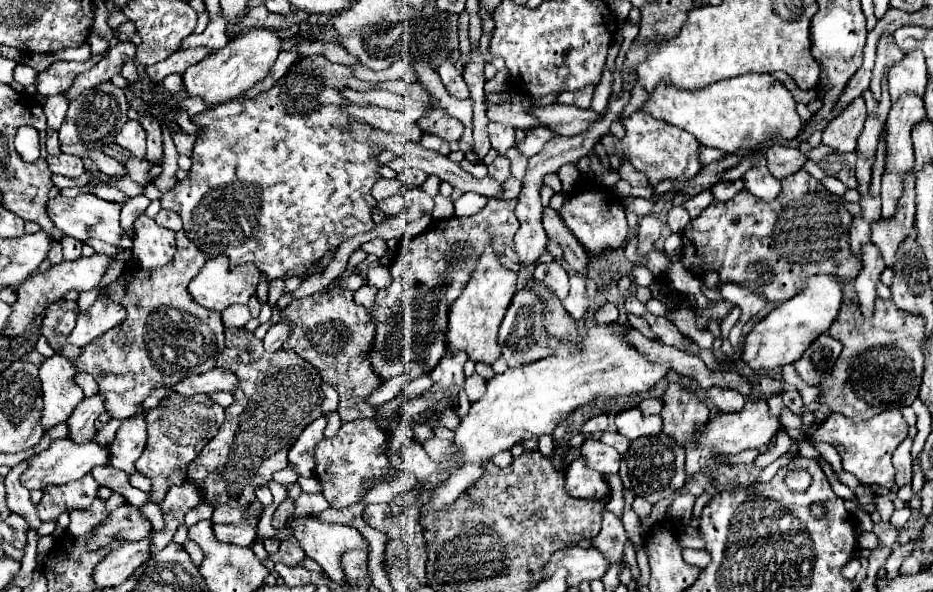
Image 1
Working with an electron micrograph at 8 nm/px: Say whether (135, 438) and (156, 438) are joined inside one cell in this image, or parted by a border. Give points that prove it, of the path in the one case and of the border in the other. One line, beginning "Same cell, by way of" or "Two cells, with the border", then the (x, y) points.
Two cells, with the border (138, 472), (135, 465), (137, 459), (143, 454), (147, 440), (147, 424), (145, 421), (146, 411)

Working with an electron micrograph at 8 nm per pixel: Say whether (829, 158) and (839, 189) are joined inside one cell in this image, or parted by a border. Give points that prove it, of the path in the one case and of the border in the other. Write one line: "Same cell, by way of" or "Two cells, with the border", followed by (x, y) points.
Two cells, with the border (826, 175), (831, 177), (837, 177), (837, 179), (840, 179), (848, 188)

